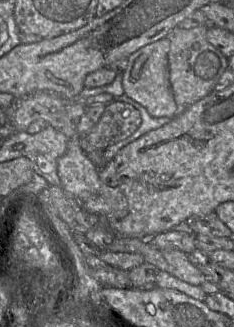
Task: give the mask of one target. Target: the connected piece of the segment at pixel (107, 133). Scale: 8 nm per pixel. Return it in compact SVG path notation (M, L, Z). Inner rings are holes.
M115 99L106 105L93 129L80 139L81 148L86 154L95 150L105 150L131 136L141 123L141 114L137 109Z

